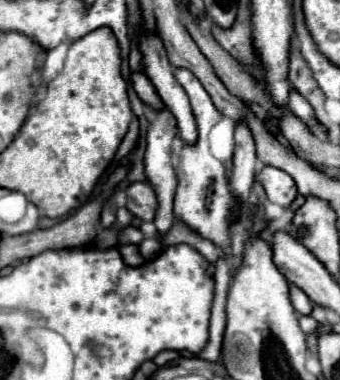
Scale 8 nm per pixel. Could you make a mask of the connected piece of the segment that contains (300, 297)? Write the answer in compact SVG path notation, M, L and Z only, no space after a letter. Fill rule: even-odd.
M291 286L291 302L293 302L295 310L301 312L301 314L309 314L309 312L313 310L313 302L311 302L309 296L307 296L301 288L297 288L297 286Z

